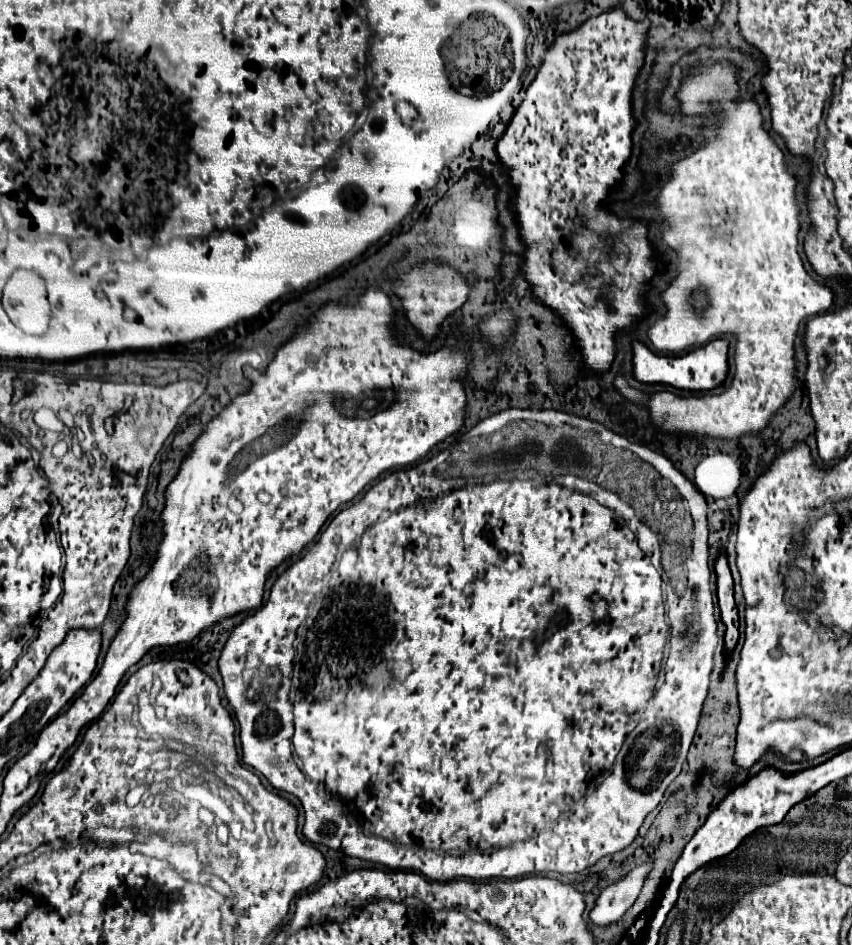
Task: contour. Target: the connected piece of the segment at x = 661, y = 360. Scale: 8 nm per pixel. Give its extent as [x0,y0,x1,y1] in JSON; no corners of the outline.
[633,340,727,390]

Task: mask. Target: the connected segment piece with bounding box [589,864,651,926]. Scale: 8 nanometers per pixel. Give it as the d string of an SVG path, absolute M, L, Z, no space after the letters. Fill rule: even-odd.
M651 864L637 866L623 880L609 884L595 900L595 906L589 912L589 920L595 926L609 926L617 922L625 914L625 910L629 910L637 900L649 870L651 870Z

